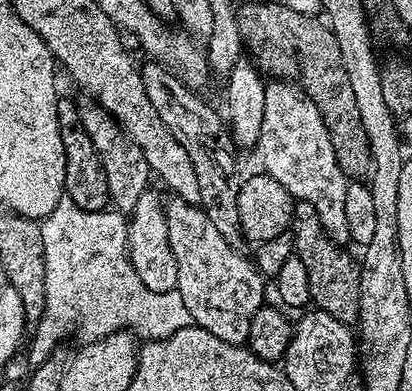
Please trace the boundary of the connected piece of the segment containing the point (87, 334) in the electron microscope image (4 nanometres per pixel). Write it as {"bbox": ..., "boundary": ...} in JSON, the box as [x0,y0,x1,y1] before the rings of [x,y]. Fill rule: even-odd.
{"bbox":[27,195,193,366],"boundary":[[[64,195],[49,216],[40,221],[42,248],[45,250],[45,308],[37,320],[37,332],[27,352],[28,363],[40,366],[54,354],[53,350],[71,334],[77,334],[79,342],[95,342],[107,335],[134,332],[142,339],[155,341],[166,339],[173,332],[193,324],[192,314],[185,305],[179,290],[155,293],[142,283],[128,258],[128,226],[126,215],[114,208],[89,212],[77,208],[73,200]]]}

